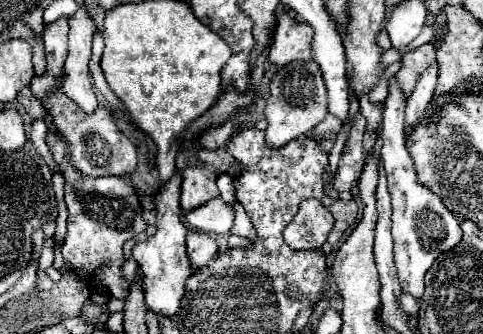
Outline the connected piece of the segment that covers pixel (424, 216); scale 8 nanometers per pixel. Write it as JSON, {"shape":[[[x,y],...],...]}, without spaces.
{"shape":[[[397,77],[389,79],[389,95],[383,101],[383,145],[381,161],[387,173],[387,185],[393,205],[393,241],[395,241],[395,265],[399,271],[399,281],[405,293],[411,293],[417,301],[423,295],[423,275],[433,265],[439,253],[453,249],[461,241],[461,227],[455,215],[445,207],[441,197],[437,197],[427,185],[417,181],[415,163],[405,147],[405,95]]]}

